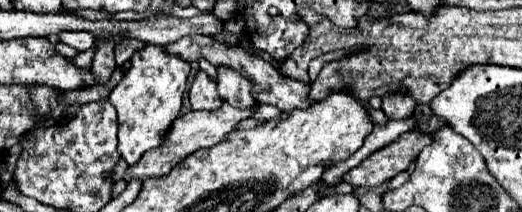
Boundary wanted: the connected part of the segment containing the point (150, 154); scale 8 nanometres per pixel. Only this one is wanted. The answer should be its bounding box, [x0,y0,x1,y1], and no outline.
[106,102,256,182]

